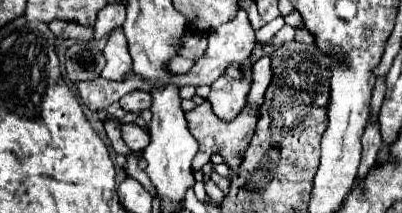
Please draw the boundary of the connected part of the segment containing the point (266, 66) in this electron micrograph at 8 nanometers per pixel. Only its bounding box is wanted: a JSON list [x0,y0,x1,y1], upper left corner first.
[247,56,271,106]

